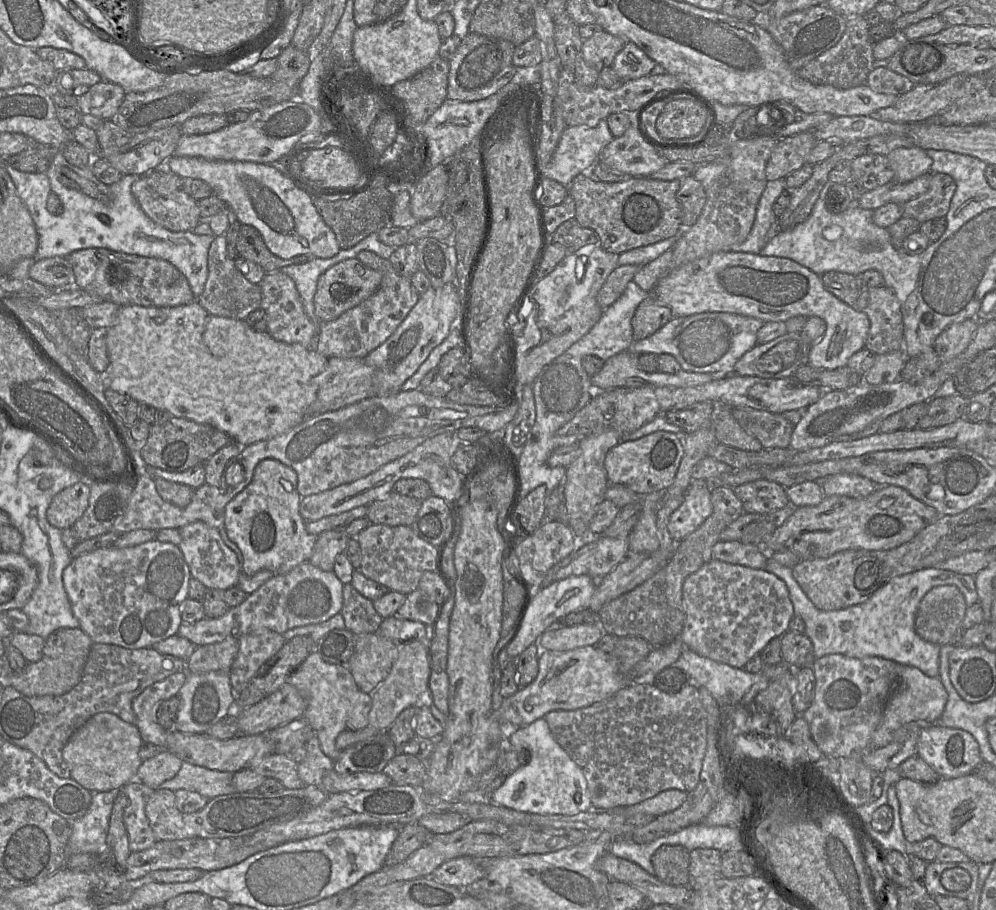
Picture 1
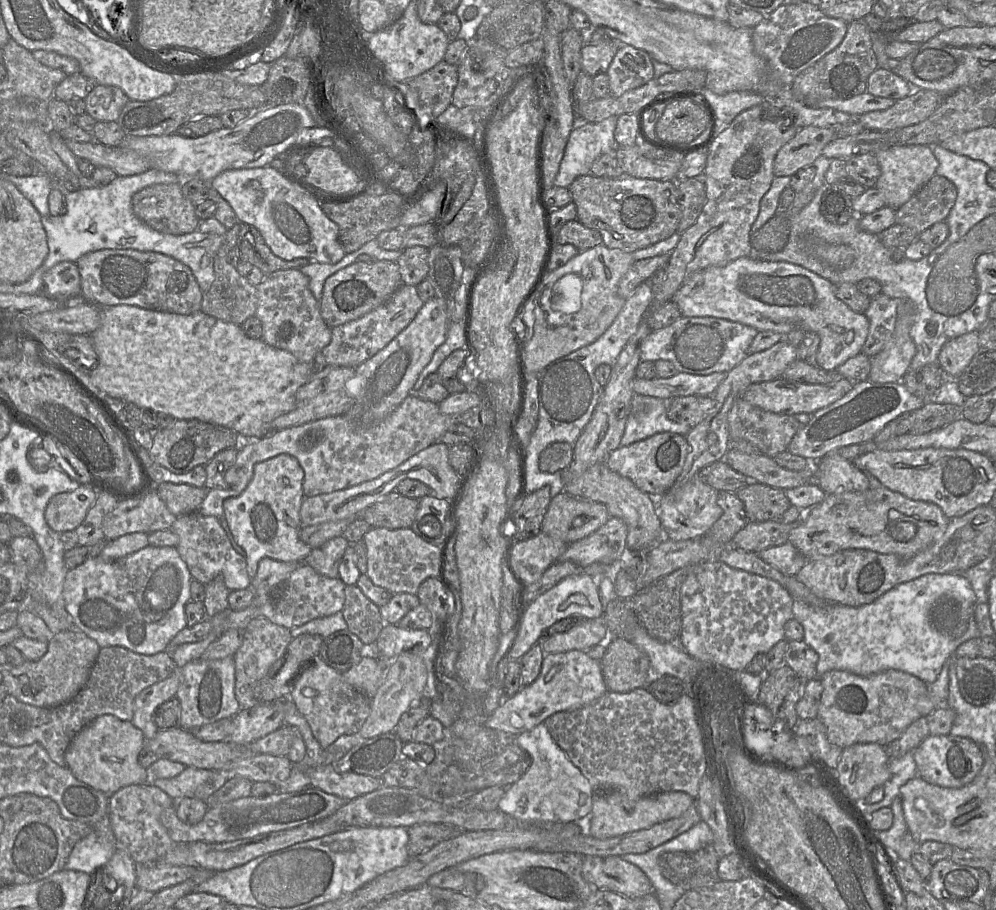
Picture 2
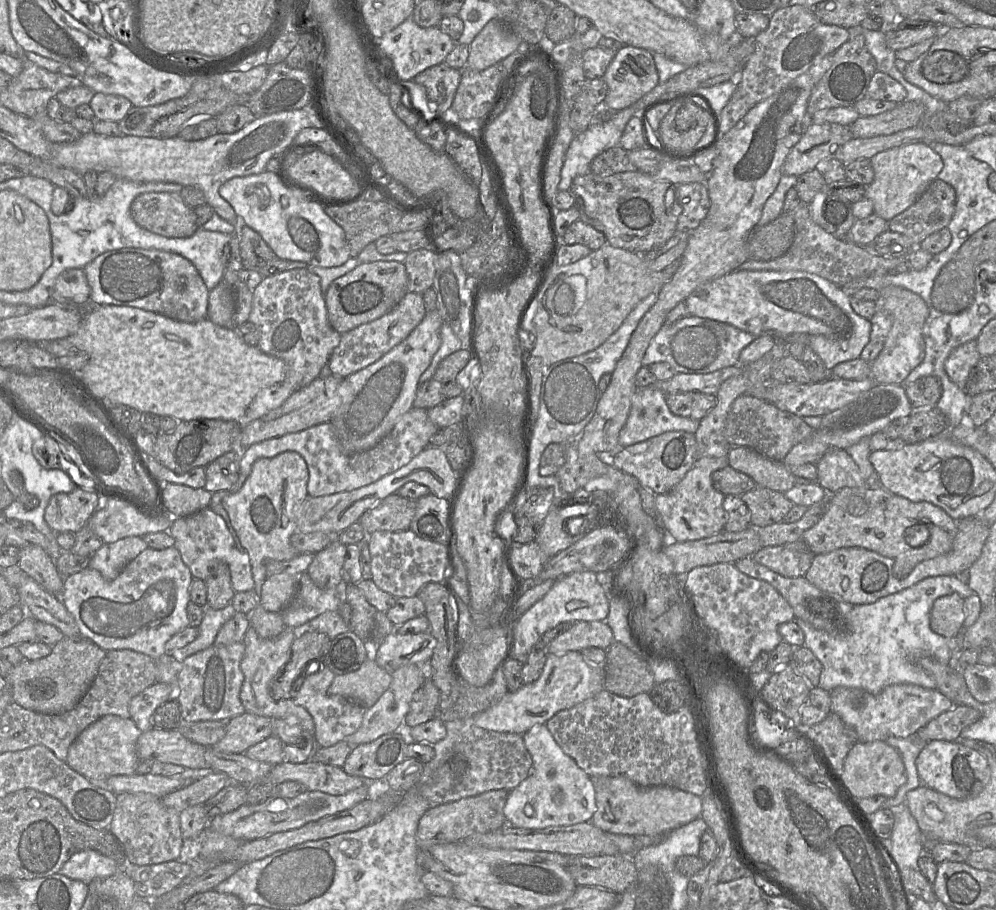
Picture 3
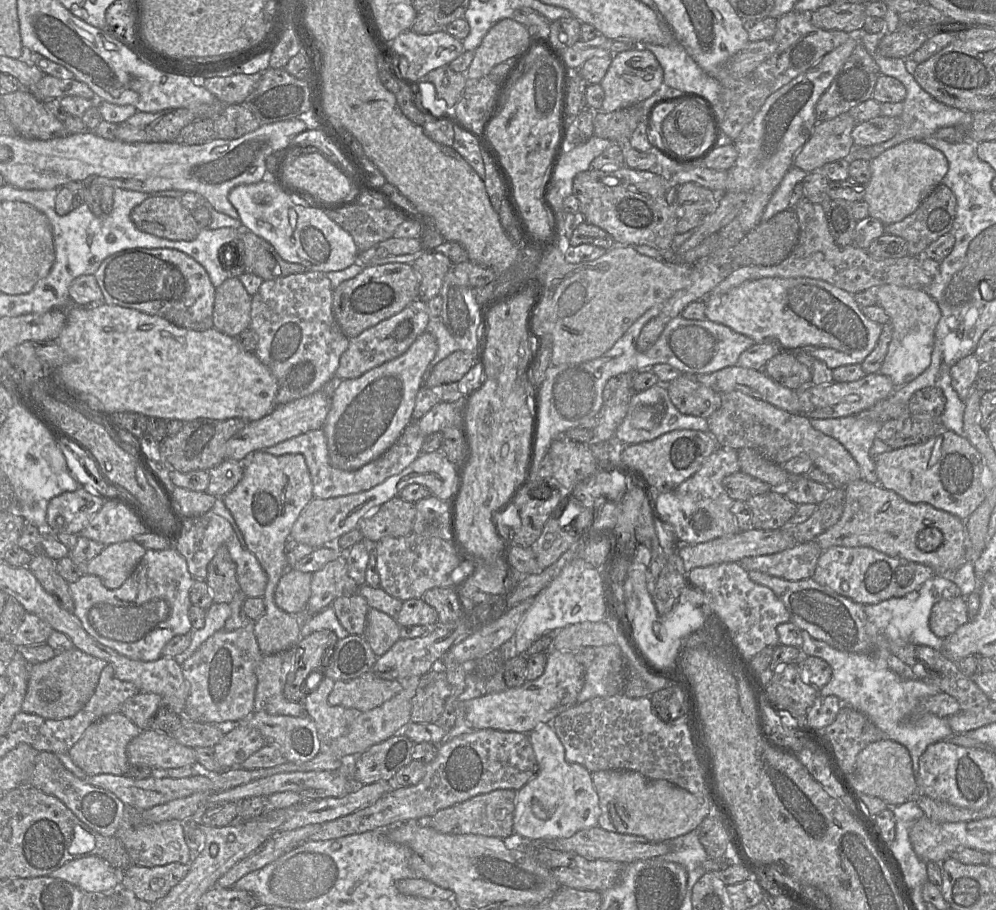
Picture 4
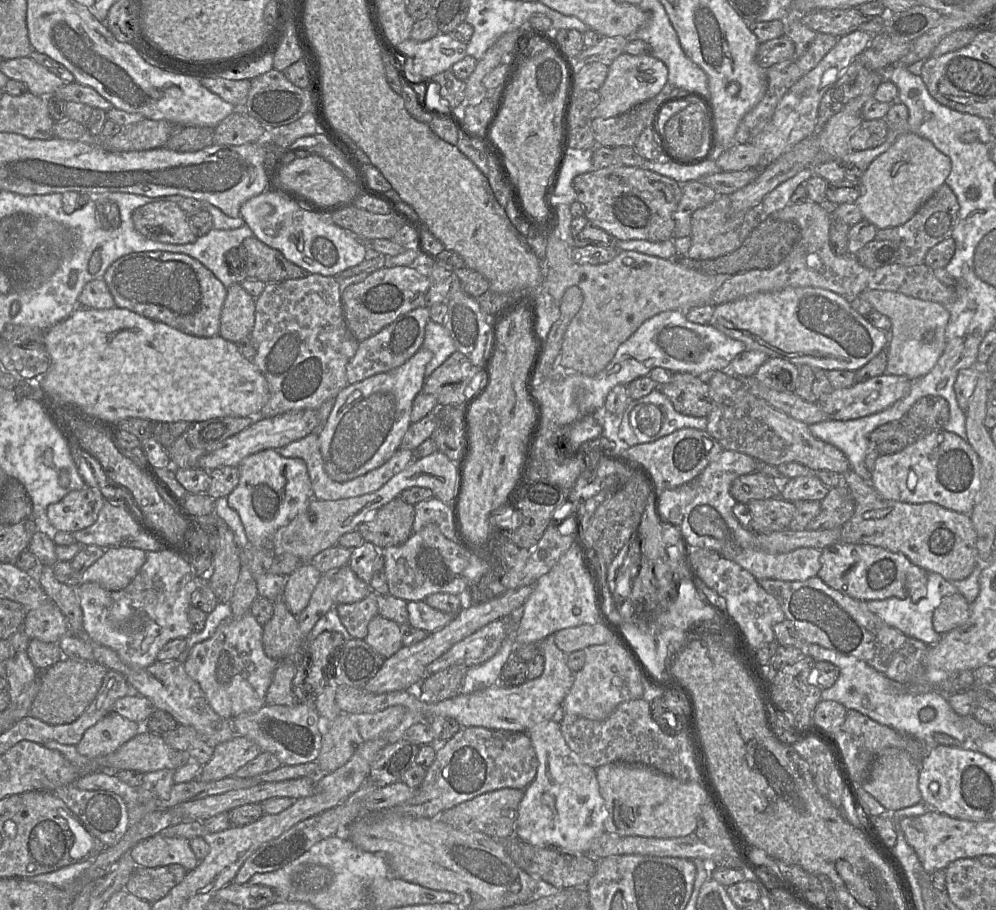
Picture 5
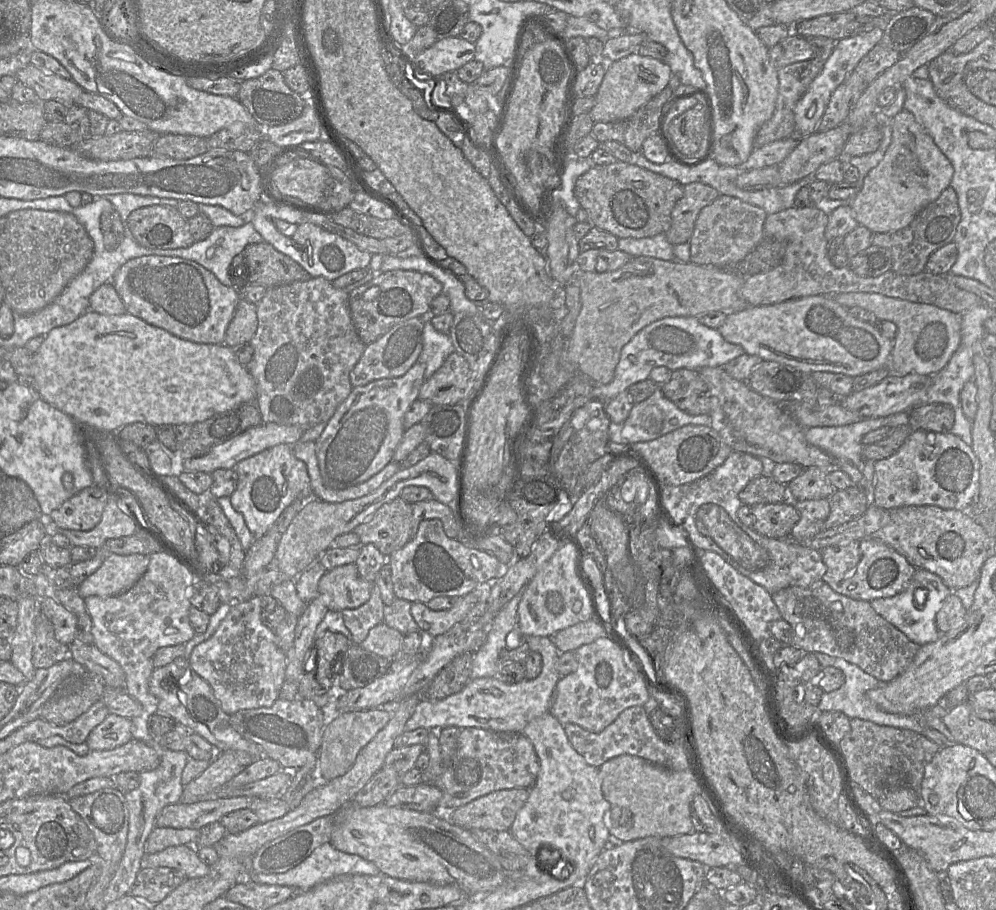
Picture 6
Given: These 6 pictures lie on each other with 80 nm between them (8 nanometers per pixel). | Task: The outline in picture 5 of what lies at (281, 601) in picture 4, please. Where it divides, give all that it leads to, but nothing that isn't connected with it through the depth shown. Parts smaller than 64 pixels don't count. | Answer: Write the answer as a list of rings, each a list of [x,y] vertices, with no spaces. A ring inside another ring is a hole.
[[[302,563],[288,577],[282,594],[288,610],[298,616],[308,605],[322,573],[310,563]]]

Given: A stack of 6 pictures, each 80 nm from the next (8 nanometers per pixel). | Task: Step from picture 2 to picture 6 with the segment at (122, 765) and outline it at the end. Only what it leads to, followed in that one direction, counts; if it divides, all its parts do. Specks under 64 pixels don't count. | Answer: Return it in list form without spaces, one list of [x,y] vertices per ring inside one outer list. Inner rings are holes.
[[[109,713],[89,734],[86,744],[91,751],[112,750],[132,739],[133,721]]]

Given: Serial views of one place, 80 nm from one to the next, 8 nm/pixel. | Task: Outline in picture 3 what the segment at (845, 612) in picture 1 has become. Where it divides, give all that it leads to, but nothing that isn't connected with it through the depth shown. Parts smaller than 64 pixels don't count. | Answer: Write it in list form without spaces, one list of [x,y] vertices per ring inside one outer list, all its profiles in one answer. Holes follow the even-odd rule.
[[[939,575],[924,578],[900,592],[885,596],[872,604],[854,605],[849,628],[834,635],[816,629],[806,621],[794,621],[804,632],[804,646],[809,648],[822,663],[818,686],[824,690],[842,686],[863,689],[872,694],[880,693],[894,684],[915,684],[936,689],[935,681],[923,671],[918,660],[931,655],[943,664],[954,660],[964,649],[962,632],[947,638],[930,627],[933,602],[944,595],[957,593],[966,599],[973,591],[956,575]]]

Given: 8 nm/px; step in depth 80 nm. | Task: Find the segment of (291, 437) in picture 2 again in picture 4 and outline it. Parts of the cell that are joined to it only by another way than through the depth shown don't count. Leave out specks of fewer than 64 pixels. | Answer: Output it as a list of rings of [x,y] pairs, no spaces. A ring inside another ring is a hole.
[[[412,420],[394,444],[381,456],[352,471],[338,469],[331,464],[327,439],[322,428],[311,430],[258,451],[265,451],[275,456],[294,453],[302,454],[305,457],[311,475],[313,497],[319,499],[335,498],[369,490],[387,478],[399,474],[409,466],[422,453],[421,448],[425,439],[417,421]]]

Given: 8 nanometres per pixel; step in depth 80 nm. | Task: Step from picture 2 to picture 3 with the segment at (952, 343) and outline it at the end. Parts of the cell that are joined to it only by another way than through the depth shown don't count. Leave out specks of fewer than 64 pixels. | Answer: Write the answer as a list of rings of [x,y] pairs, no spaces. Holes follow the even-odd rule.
[[[971,340],[950,353],[945,361],[945,370],[950,379],[963,389],[971,369],[977,364],[980,357],[977,341]]]

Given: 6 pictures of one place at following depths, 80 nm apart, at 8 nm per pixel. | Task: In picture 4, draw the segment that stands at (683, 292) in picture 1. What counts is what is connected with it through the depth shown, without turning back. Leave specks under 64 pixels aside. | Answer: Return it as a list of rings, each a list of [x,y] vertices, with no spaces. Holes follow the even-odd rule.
[[[762,278],[744,282],[724,294],[704,299],[705,319],[723,324],[733,331],[751,338],[754,343],[773,345],[778,352],[804,352],[824,362],[833,370],[839,366],[861,364],[875,348],[882,325],[869,320],[849,292],[812,278]]]

